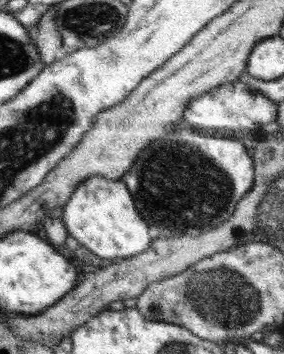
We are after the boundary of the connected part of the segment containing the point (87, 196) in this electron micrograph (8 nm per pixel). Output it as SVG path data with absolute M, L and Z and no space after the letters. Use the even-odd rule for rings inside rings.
M95 175L79 183L58 214L68 236L75 238L95 255L103 259L119 261L137 255L150 246L149 226L137 213L133 197L121 180L109 181Z

